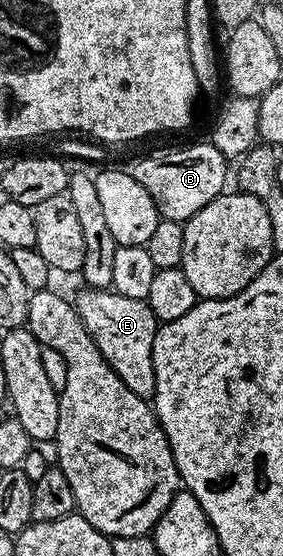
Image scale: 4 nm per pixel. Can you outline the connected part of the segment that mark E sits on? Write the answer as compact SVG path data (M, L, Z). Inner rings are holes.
M86 287L83 290L79 297L73 298L74 307L88 335L92 335L96 347L100 347L100 355L104 355L112 371L124 379L128 391L136 391L136 395L147 399L153 398L156 371L152 367L152 343L158 334L158 316L146 300L128 299L128 295L120 295L110 289Z

